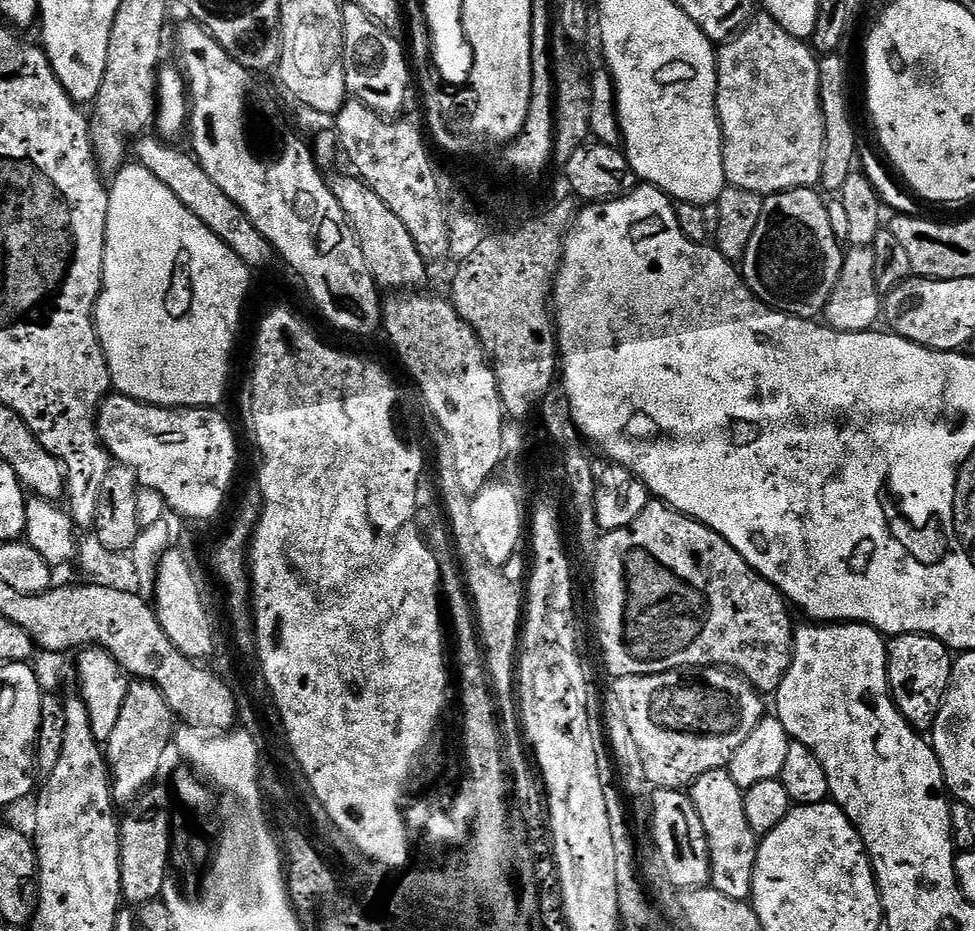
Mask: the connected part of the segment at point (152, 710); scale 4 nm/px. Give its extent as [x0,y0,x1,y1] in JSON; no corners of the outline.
[106,679,174,805]

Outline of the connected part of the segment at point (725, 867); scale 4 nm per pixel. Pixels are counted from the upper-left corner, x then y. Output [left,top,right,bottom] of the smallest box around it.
[690,768,760,901]

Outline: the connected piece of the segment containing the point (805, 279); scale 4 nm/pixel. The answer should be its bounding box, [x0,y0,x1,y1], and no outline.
[742,188,846,320]

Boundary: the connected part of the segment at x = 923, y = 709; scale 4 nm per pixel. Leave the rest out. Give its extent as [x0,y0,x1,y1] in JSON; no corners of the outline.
[887,632,953,730]

